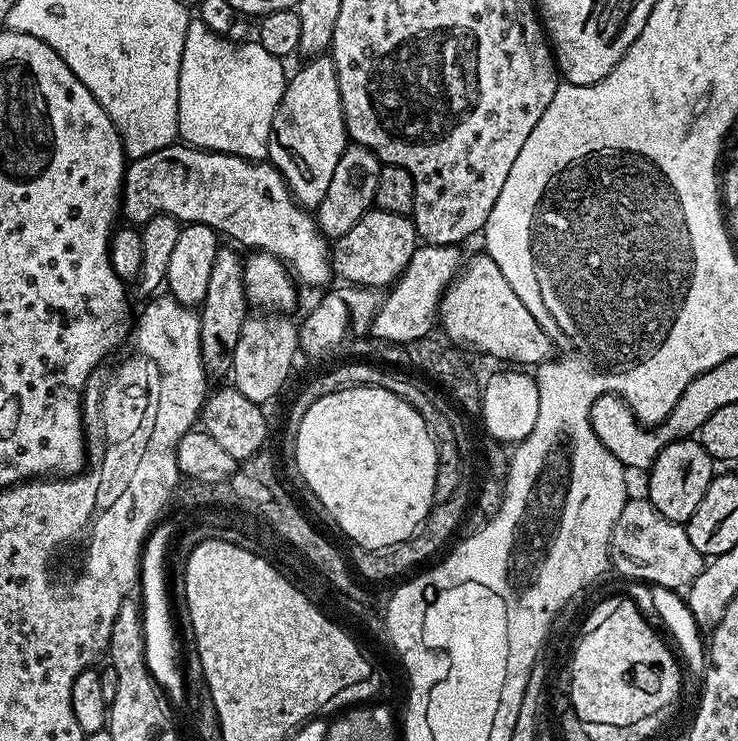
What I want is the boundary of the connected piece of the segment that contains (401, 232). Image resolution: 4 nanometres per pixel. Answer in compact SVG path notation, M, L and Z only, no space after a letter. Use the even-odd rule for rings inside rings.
M370 210L361 220L354 222L346 234L335 237L330 248L332 270L337 277L344 279L341 281L345 285L384 290L395 284L406 270L417 247L418 237L411 216Z

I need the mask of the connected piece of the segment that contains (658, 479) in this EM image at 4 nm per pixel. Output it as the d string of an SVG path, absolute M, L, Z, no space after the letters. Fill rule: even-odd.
M685 438L668 444L653 462L648 477L646 498L668 520L686 522L698 510L698 502L706 494L714 475L714 461L699 439Z

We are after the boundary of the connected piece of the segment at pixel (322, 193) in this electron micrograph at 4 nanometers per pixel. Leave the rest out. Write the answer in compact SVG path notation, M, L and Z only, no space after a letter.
M331 55L311 57L293 76L291 73L284 86L282 102L278 102L278 106L271 109L270 116L272 129L268 139L268 160L282 174L297 204L309 210L319 208L322 198L326 198L330 178L334 178L338 158L342 158L344 149L350 143L342 110L342 94L338 90L338 74L334 70Z

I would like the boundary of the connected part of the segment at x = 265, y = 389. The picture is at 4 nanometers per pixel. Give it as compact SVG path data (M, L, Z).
M252 314L244 321L238 346L234 350L230 384L246 394L250 402L267 405L267 400L274 399L283 390L292 372L292 363L298 357L300 334L297 321L288 319L292 318L284 314Z

